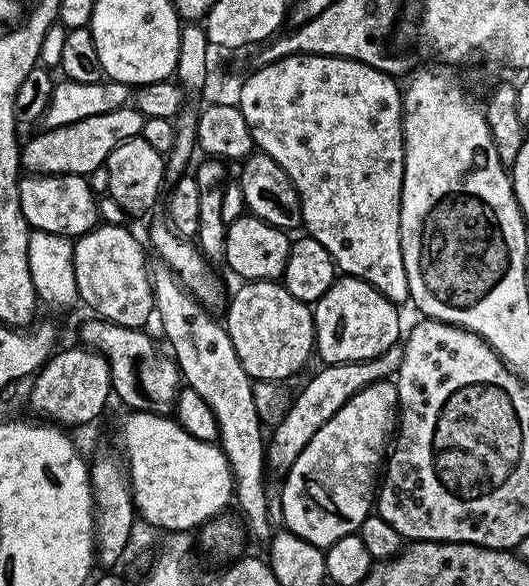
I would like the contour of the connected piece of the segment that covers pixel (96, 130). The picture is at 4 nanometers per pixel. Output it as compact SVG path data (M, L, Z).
M125 107L106 111L106 115L90 115L90 119L82 119L78 123L70 123L66 127L54 127L40 131L37 137L23 142L20 151L21 166L29 174L43 175L92 175L107 161L110 151L130 139L141 136L144 131L145 117L135 107Z

